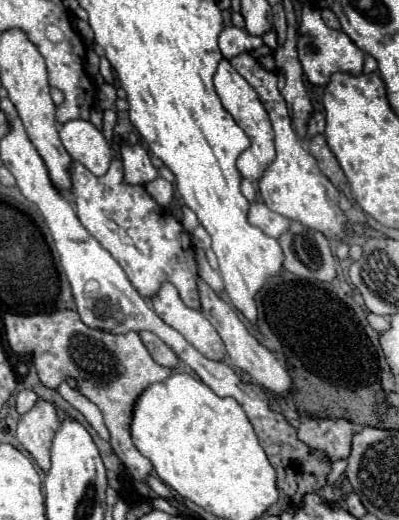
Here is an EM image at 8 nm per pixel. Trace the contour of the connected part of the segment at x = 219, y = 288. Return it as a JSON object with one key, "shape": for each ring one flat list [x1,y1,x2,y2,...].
{"shape":[[203,252,197,254,197,264,199,264,199,276,201,276,217,294,221,294,221,292,223,292,223,278,221,278,221,274,219,274,217,270,213,270,213,268,207,264]]}

